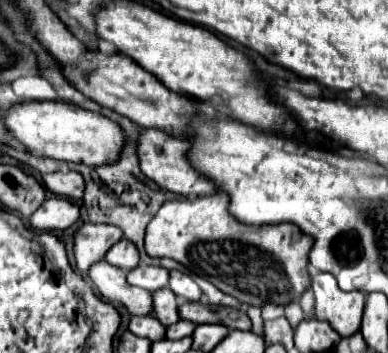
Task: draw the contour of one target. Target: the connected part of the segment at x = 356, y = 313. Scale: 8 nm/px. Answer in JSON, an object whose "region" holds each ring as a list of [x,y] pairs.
{"region":[[[327,272],[315,274],[311,288],[315,292],[315,316],[319,320],[327,320],[341,336],[351,336],[359,330],[365,304],[363,292],[343,292],[335,276]]]}

